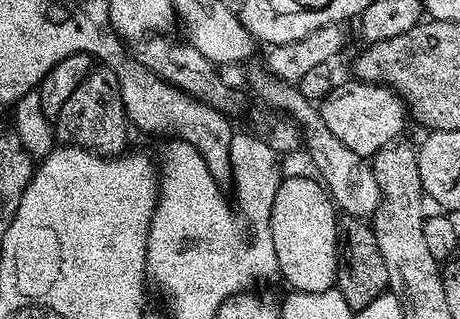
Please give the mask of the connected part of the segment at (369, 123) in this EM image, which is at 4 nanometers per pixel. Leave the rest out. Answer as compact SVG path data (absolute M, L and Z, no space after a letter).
M347 80L334 90L319 106L319 115L325 120L325 128L363 159L370 159L383 146L396 141L403 130L405 103L395 91L373 82Z

